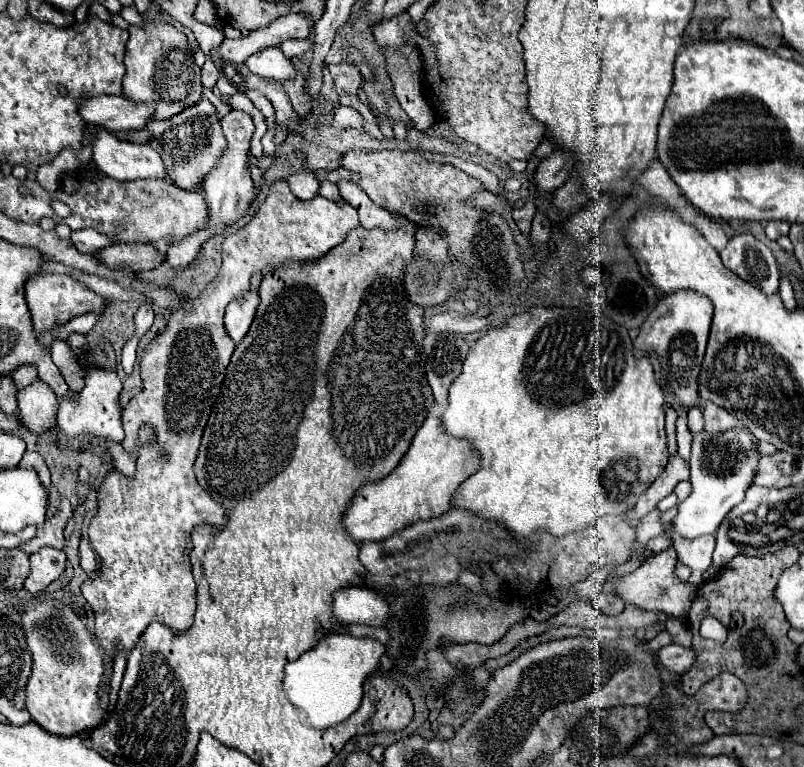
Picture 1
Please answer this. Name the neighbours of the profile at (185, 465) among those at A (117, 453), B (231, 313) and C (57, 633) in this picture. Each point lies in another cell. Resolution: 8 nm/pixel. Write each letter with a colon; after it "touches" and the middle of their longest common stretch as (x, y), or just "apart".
A: touches (134, 464)
B: touches (223, 315)
C: touches (99, 645)

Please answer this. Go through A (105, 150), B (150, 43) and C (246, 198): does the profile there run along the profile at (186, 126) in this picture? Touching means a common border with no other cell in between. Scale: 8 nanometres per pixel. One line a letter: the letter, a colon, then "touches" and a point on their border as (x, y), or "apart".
A: touches (160, 157)
B: touches (177, 113)
C: touches (222, 152)

